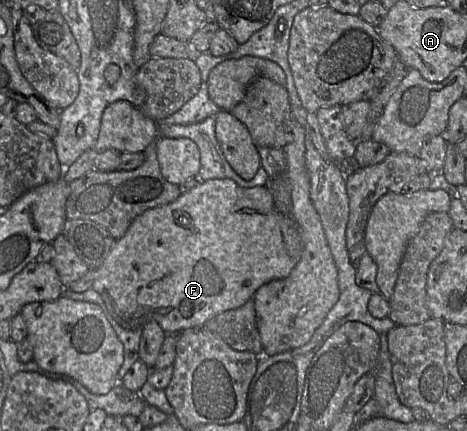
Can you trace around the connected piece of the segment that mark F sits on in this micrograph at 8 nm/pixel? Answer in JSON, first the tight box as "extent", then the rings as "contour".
{"extent":[92,178,303,334],"contour":[[[229,178],[208,179],[165,205],[145,210],[131,222],[125,234],[115,241],[109,255],[97,268],[97,277],[92,288],[104,298],[109,312],[116,323],[129,330],[142,328],[150,320],[156,321],[167,334],[179,334],[193,327],[201,327],[207,320],[226,310],[240,307],[253,298],[255,291],[263,284],[289,276],[299,262],[303,249],[300,230],[289,217],[279,213],[267,186],[242,187]]]}

